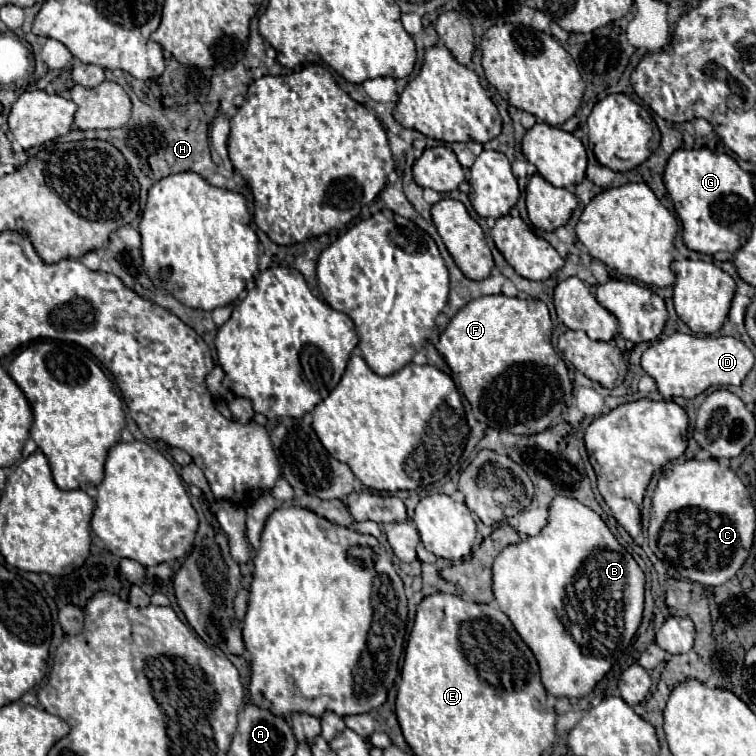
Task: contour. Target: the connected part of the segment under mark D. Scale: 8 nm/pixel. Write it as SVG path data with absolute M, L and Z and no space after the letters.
M673 333L661 339L657 345L649 347L641 357L641 367L655 379L659 393L665 399L685 397L693 399L709 387L729 387L741 385L751 367L755 365L755 355L735 337L697 337Z

